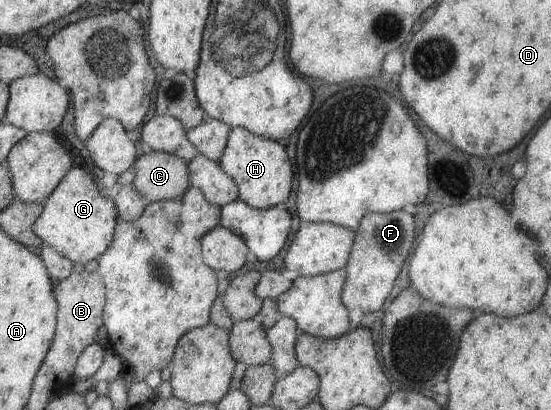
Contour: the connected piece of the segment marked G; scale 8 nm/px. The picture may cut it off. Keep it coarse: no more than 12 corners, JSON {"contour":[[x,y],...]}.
{"contour":[[72,167],[32,225],[77,268],[113,239],[118,213]]}

